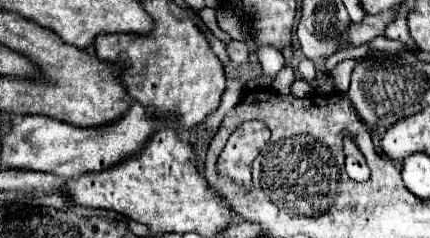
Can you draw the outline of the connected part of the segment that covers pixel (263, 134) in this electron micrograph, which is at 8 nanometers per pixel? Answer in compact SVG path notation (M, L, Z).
M262 121L244 123L230 135L220 155L218 171L250 187L250 181L252 181L250 163L258 157L258 153L264 149L268 139L270 139L270 129Z

